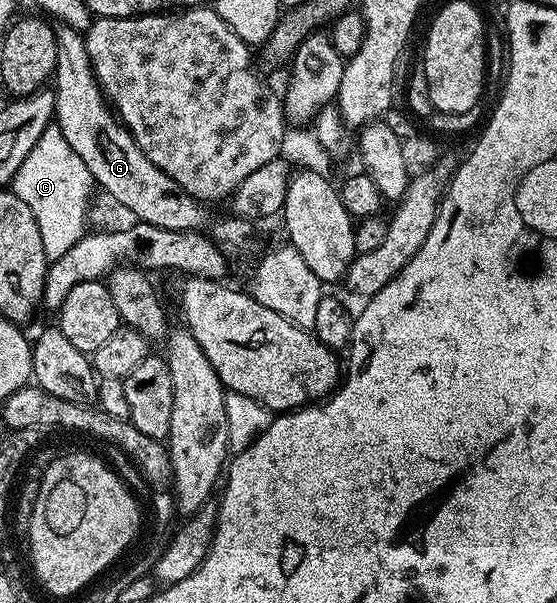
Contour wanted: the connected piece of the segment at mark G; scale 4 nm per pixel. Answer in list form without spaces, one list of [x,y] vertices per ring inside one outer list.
[[[60,26],[55,32],[57,41],[57,61],[55,62],[55,73],[53,76],[53,90],[55,92],[55,118],[54,122],[59,125],[61,133],[69,141],[74,152],[85,163],[89,173],[94,179],[94,186],[100,192],[109,193],[110,196],[126,206],[136,214],[138,222],[157,225],[163,231],[198,231],[207,219],[208,208],[198,199],[186,195],[179,190],[177,181],[169,177],[137,145],[137,141],[127,131],[124,123],[119,121],[118,115],[109,106],[107,96],[103,94],[103,88],[95,79],[93,65],[89,61],[86,38],[80,32],[71,27]]]

